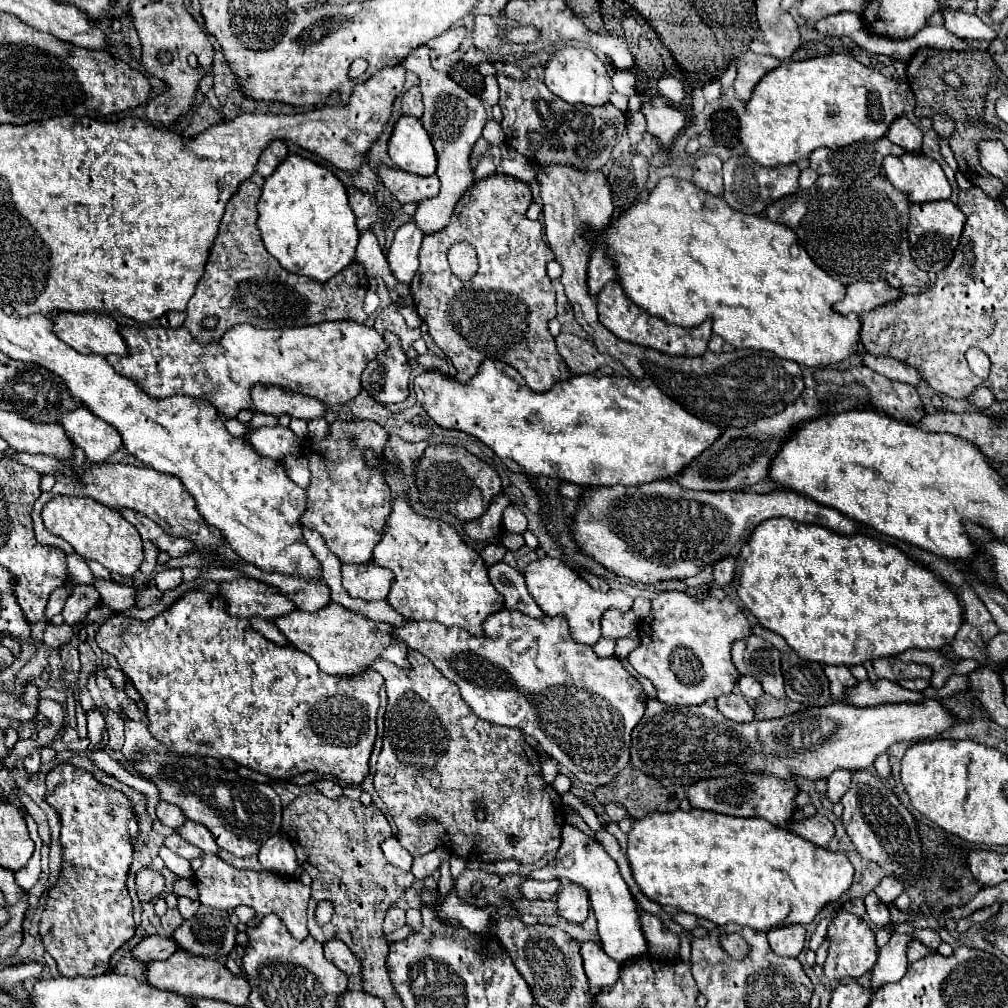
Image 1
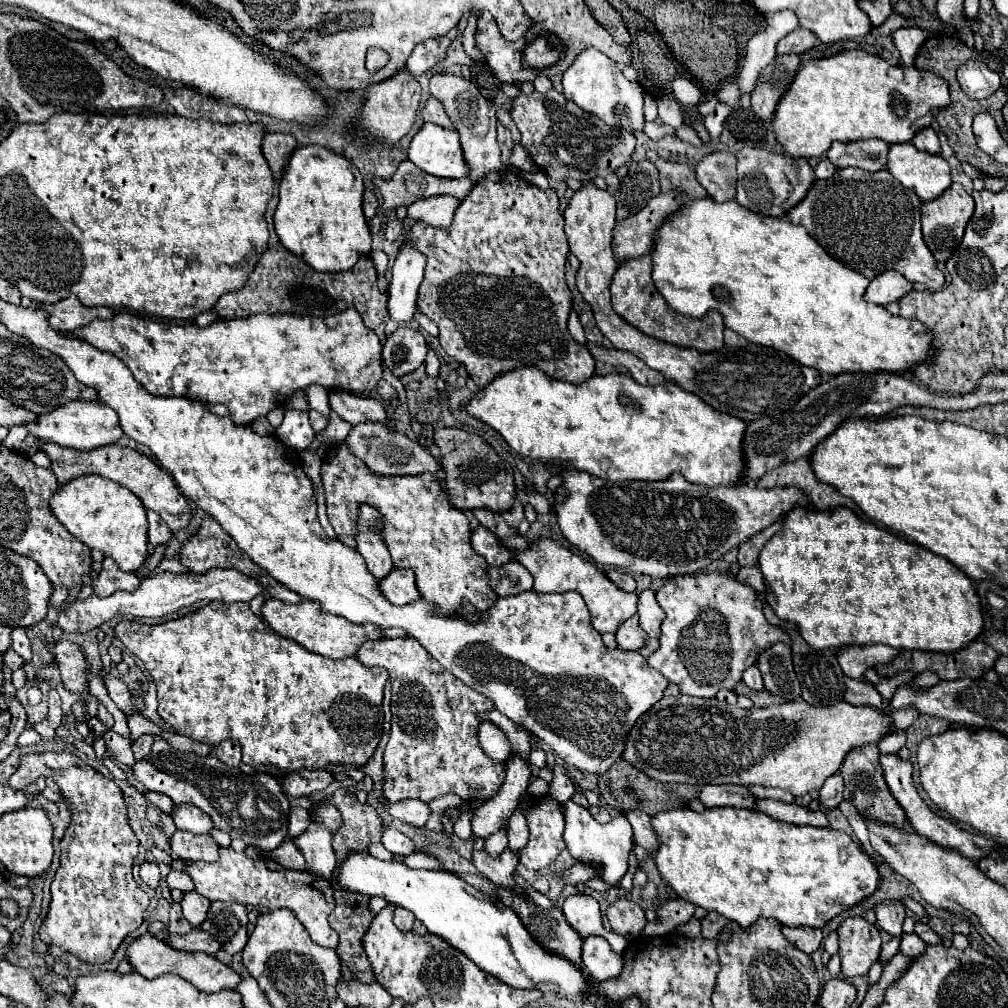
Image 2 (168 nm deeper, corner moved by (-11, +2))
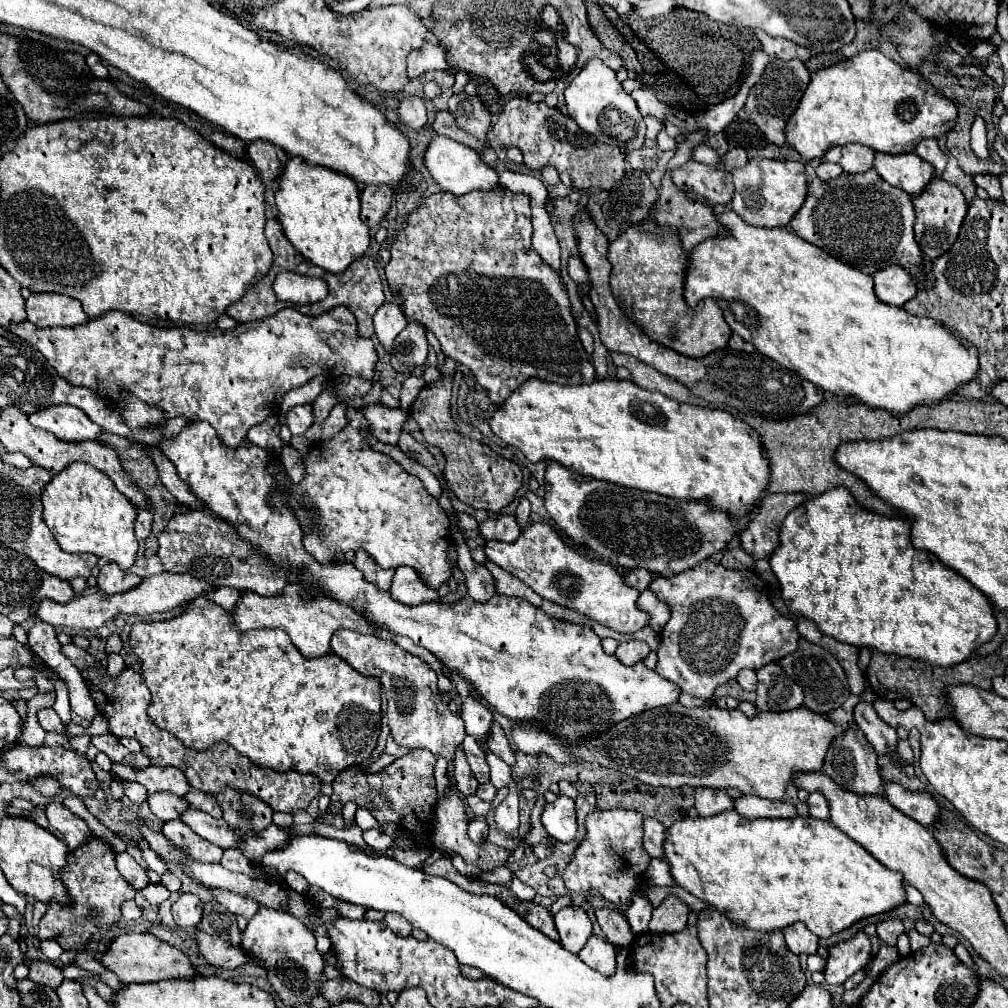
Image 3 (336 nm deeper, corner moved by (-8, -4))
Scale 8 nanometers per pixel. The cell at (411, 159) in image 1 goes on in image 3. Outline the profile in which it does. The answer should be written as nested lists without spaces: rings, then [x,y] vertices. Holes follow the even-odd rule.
[[[433,136],[427,150],[425,150],[425,166],[431,174],[431,178],[441,186],[443,192],[451,192],[451,194],[465,194],[471,190],[491,190],[499,184],[497,180],[497,172],[493,168],[489,168],[487,164],[483,164],[483,160],[479,158],[479,154],[475,150],[471,150],[469,146],[463,146],[451,138],[445,136]]]

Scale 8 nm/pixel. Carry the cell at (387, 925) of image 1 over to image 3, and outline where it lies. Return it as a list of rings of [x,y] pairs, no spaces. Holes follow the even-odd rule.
[[[385,914],[385,924],[399,936],[411,936],[411,926],[409,922],[405,922],[405,918],[401,918],[399,914]]]

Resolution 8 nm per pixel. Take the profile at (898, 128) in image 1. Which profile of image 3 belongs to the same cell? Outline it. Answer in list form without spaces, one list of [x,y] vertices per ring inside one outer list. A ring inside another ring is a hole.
[[[927,138],[927,140],[921,140],[915,148],[915,154],[921,156],[925,162],[933,164],[935,168],[935,174],[941,176],[941,172],[945,170],[945,164],[947,164],[947,156],[941,152],[939,144],[935,138]]]

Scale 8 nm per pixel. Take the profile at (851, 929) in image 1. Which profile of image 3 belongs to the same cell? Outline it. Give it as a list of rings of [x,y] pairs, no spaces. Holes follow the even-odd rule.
[[[861,930],[853,938],[829,948],[825,980],[831,986],[841,986],[851,974],[865,968],[871,960],[871,940]]]

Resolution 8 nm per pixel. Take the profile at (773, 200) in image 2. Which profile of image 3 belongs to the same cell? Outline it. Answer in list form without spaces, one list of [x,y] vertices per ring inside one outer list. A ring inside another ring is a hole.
[[[751,158],[741,170],[733,170],[735,194],[731,200],[733,212],[737,212],[747,224],[775,228],[787,226],[795,212],[803,206],[807,196],[807,180],[803,162]]]

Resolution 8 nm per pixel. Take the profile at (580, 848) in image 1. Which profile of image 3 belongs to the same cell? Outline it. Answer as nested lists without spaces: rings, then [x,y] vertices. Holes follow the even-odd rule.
[[[567,796],[553,798],[541,818],[545,830],[559,842],[571,842],[577,834],[577,812],[575,802]]]

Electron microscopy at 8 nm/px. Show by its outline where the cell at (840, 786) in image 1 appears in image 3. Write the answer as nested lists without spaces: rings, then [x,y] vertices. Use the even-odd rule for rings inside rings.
[[[821,792],[809,794],[807,804],[809,804],[809,812],[811,812],[813,818],[817,818],[817,820],[829,820],[829,802],[827,802],[827,798]]]

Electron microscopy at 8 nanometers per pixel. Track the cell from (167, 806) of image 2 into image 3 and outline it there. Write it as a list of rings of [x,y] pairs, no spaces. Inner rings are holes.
[[[123,782],[123,788],[125,788],[125,796],[135,804],[143,804],[147,794],[149,794],[145,790],[145,786],[139,786],[137,782]]]

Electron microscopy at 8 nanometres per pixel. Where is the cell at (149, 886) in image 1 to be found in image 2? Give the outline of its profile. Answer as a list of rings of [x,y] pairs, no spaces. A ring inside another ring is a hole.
[[[142,862],[138,866],[138,870],[140,870],[140,878],[142,878],[144,884],[148,884],[152,888],[158,888],[158,884],[160,884],[160,870],[158,870],[156,862]]]

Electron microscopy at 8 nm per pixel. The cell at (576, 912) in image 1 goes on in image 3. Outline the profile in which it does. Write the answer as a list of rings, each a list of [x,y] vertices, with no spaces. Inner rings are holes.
[[[567,906],[567,908],[561,908],[553,918],[561,938],[561,946],[573,954],[579,954],[579,950],[593,934],[593,924],[587,912],[579,906]]]

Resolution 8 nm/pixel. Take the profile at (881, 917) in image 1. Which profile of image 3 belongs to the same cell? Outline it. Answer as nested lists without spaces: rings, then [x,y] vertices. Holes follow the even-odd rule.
[[[891,918],[891,920],[879,922],[879,924],[877,924],[877,934],[879,934],[879,938],[881,938],[885,944],[893,946],[893,944],[897,942],[899,934],[903,934],[903,922],[901,922],[899,918]]]

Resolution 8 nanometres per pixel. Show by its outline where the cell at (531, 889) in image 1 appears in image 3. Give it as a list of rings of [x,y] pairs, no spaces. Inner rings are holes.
[[[595,810],[587,816],[587,836],[585,842],[575,850],[563,880],[571,892],[589,894],[597,890],[605,900],[615,906],[625,906],[633,898],[633,890],[637,884],[637,876],[647,868],[649,854],[641,848],[641,826],[643,816],[633,810]]]

